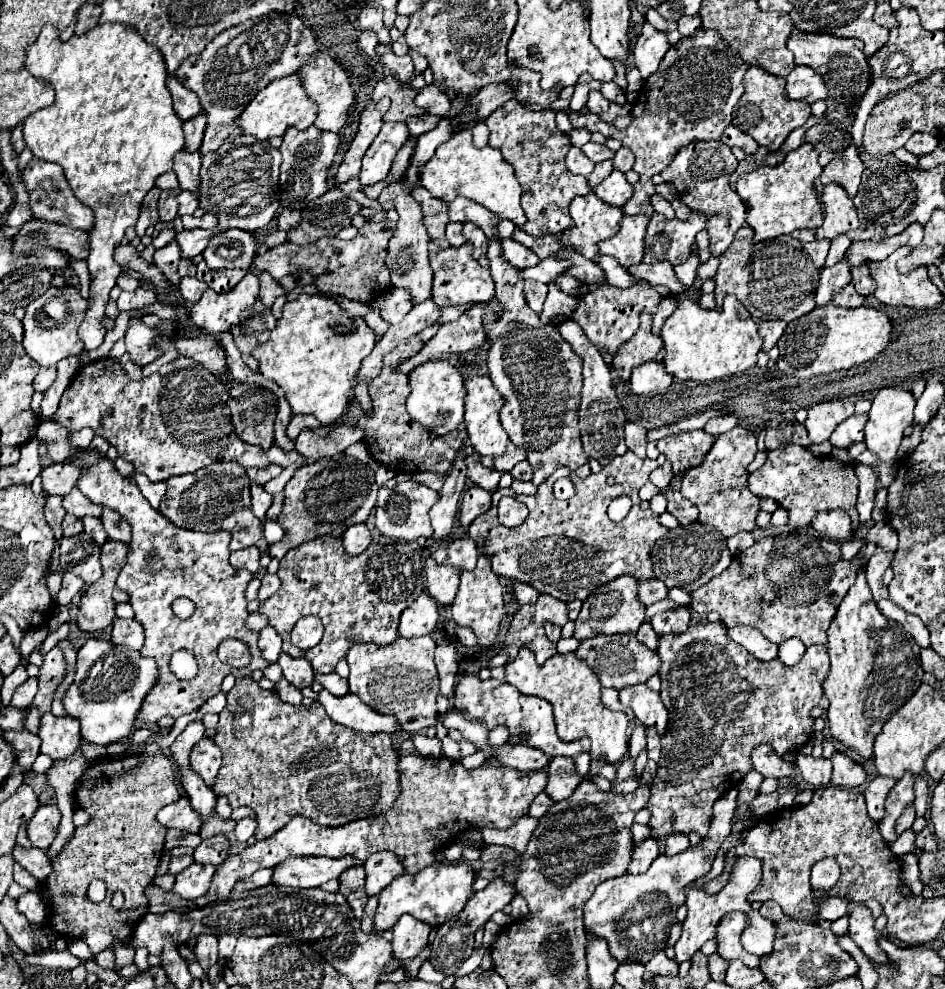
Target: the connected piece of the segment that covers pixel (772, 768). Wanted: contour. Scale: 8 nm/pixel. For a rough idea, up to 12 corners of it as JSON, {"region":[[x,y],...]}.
{"region":[[769,746],[751,754],[753,768],[765,778],[795,778],[795,762]]}

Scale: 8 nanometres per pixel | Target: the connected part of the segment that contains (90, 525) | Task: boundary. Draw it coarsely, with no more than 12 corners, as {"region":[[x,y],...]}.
{"region":[[81,518],[83,530],[99,546],[107,540],[107,532],[99,518]]}

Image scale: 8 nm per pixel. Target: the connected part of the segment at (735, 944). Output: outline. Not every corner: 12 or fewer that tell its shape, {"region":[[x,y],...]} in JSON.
{"region":[[731,912],[717,926],[717,952],[725,960],[739,958],[759,966],[739,942],[745,928],[743,912]]}

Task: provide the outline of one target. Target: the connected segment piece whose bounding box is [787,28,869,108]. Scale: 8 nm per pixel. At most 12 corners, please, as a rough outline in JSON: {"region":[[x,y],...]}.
{"region":[[801,34],[795,64],[823,76],[829,98],[849,108],[869,88],[861,40]]}

